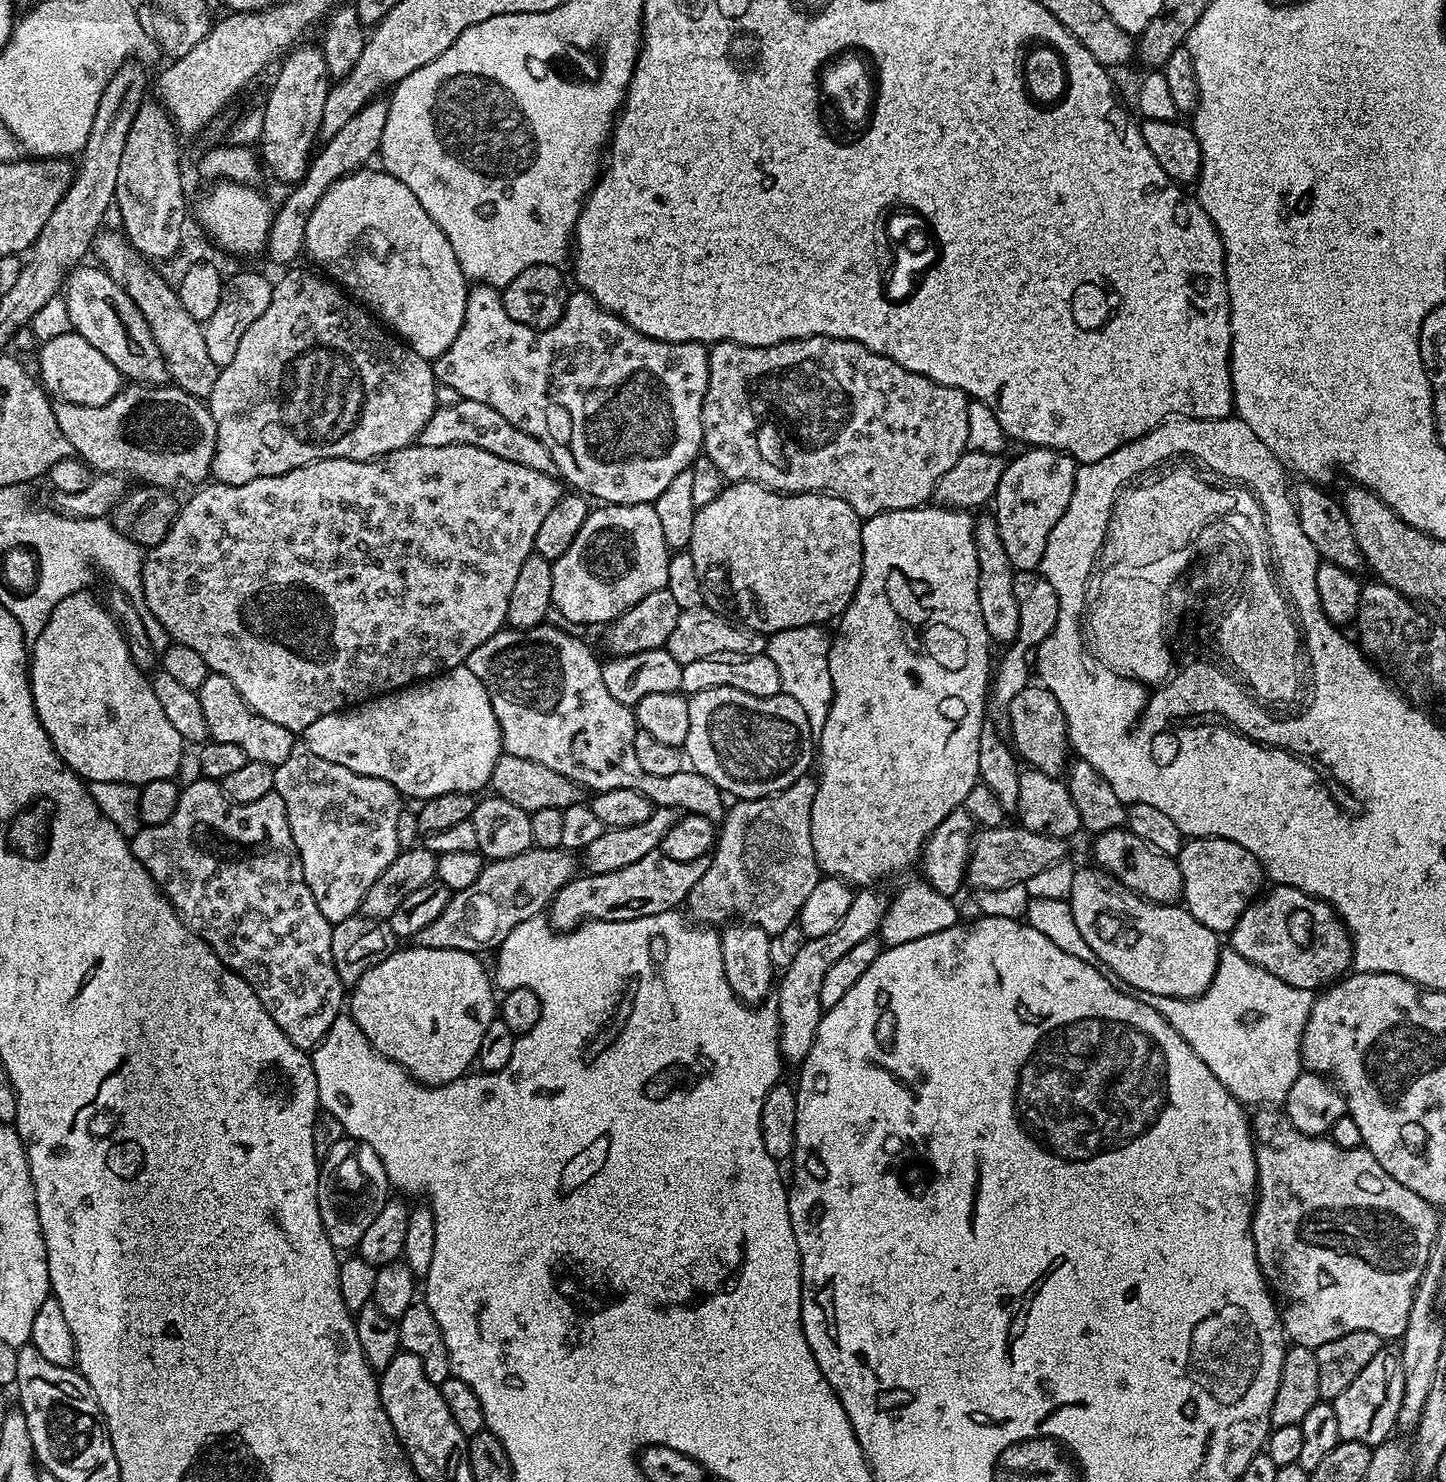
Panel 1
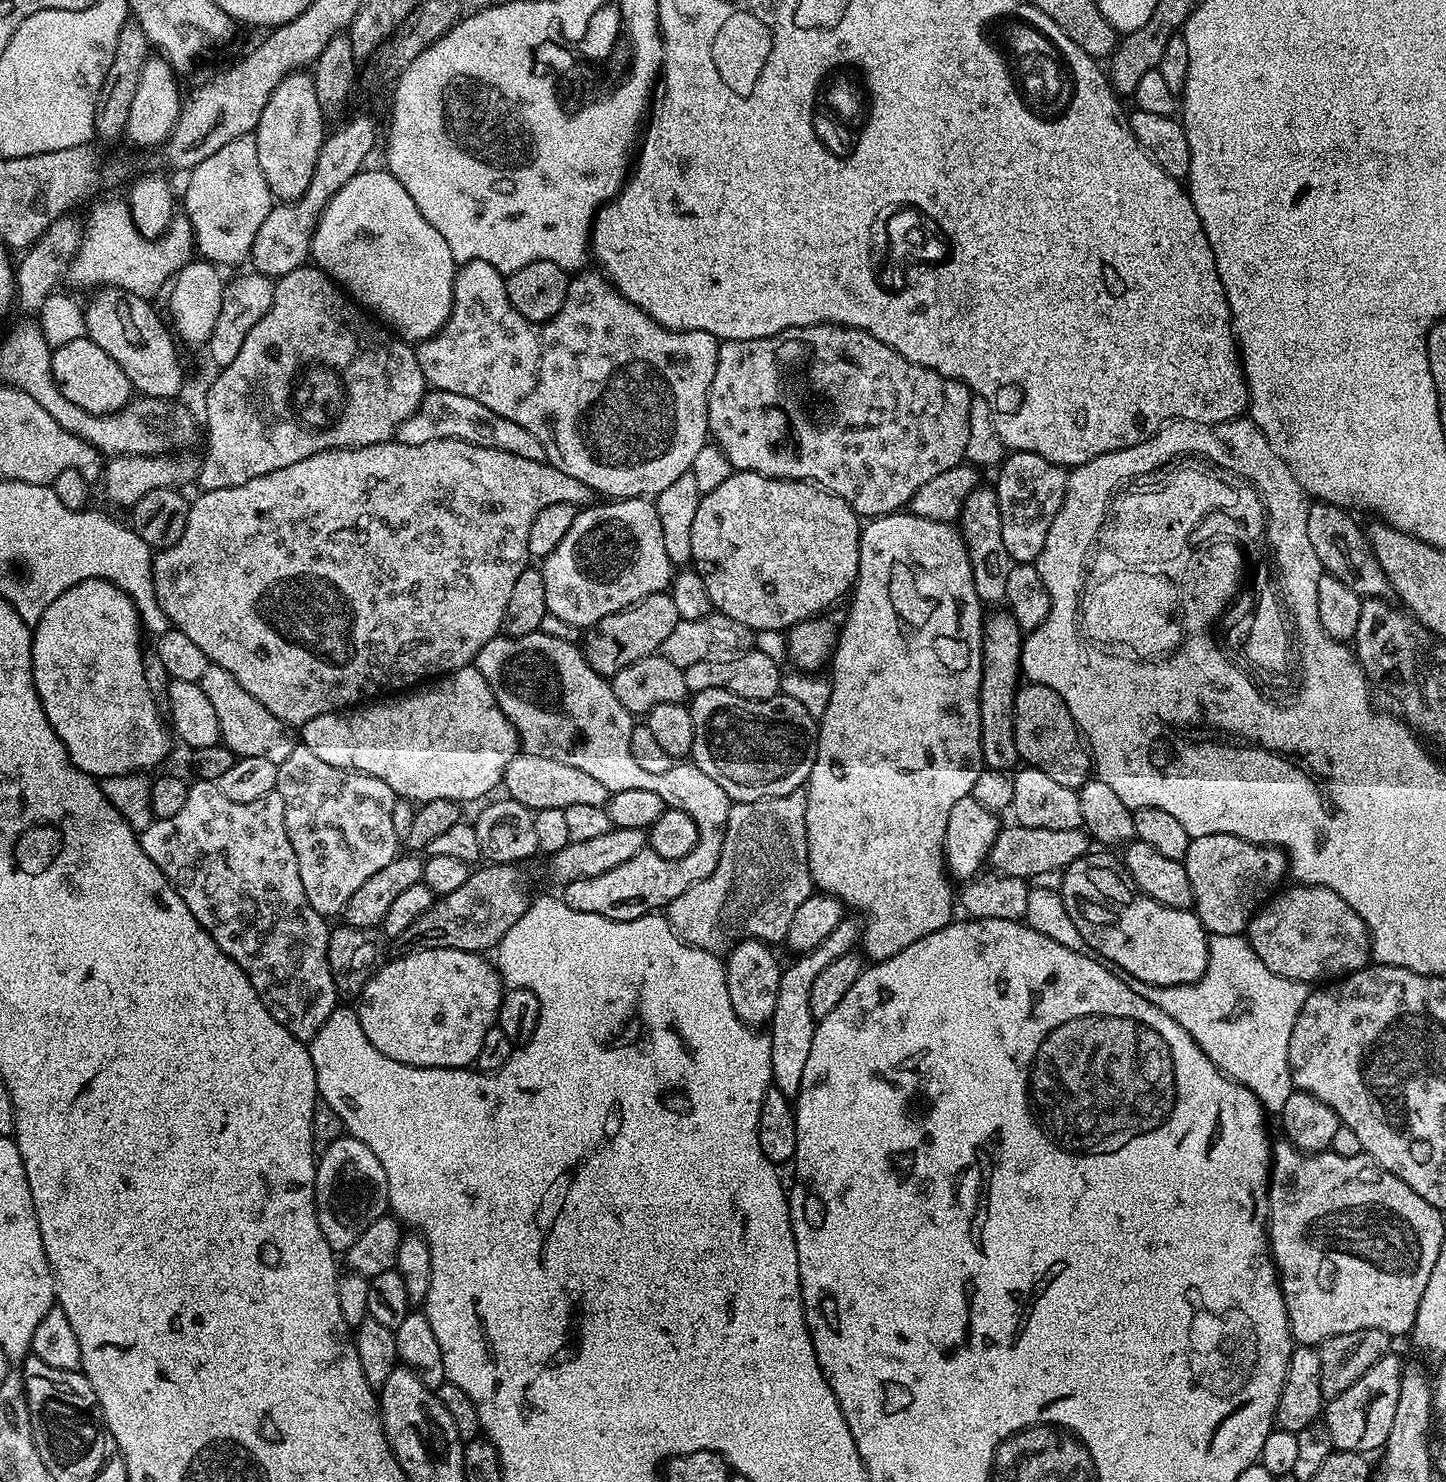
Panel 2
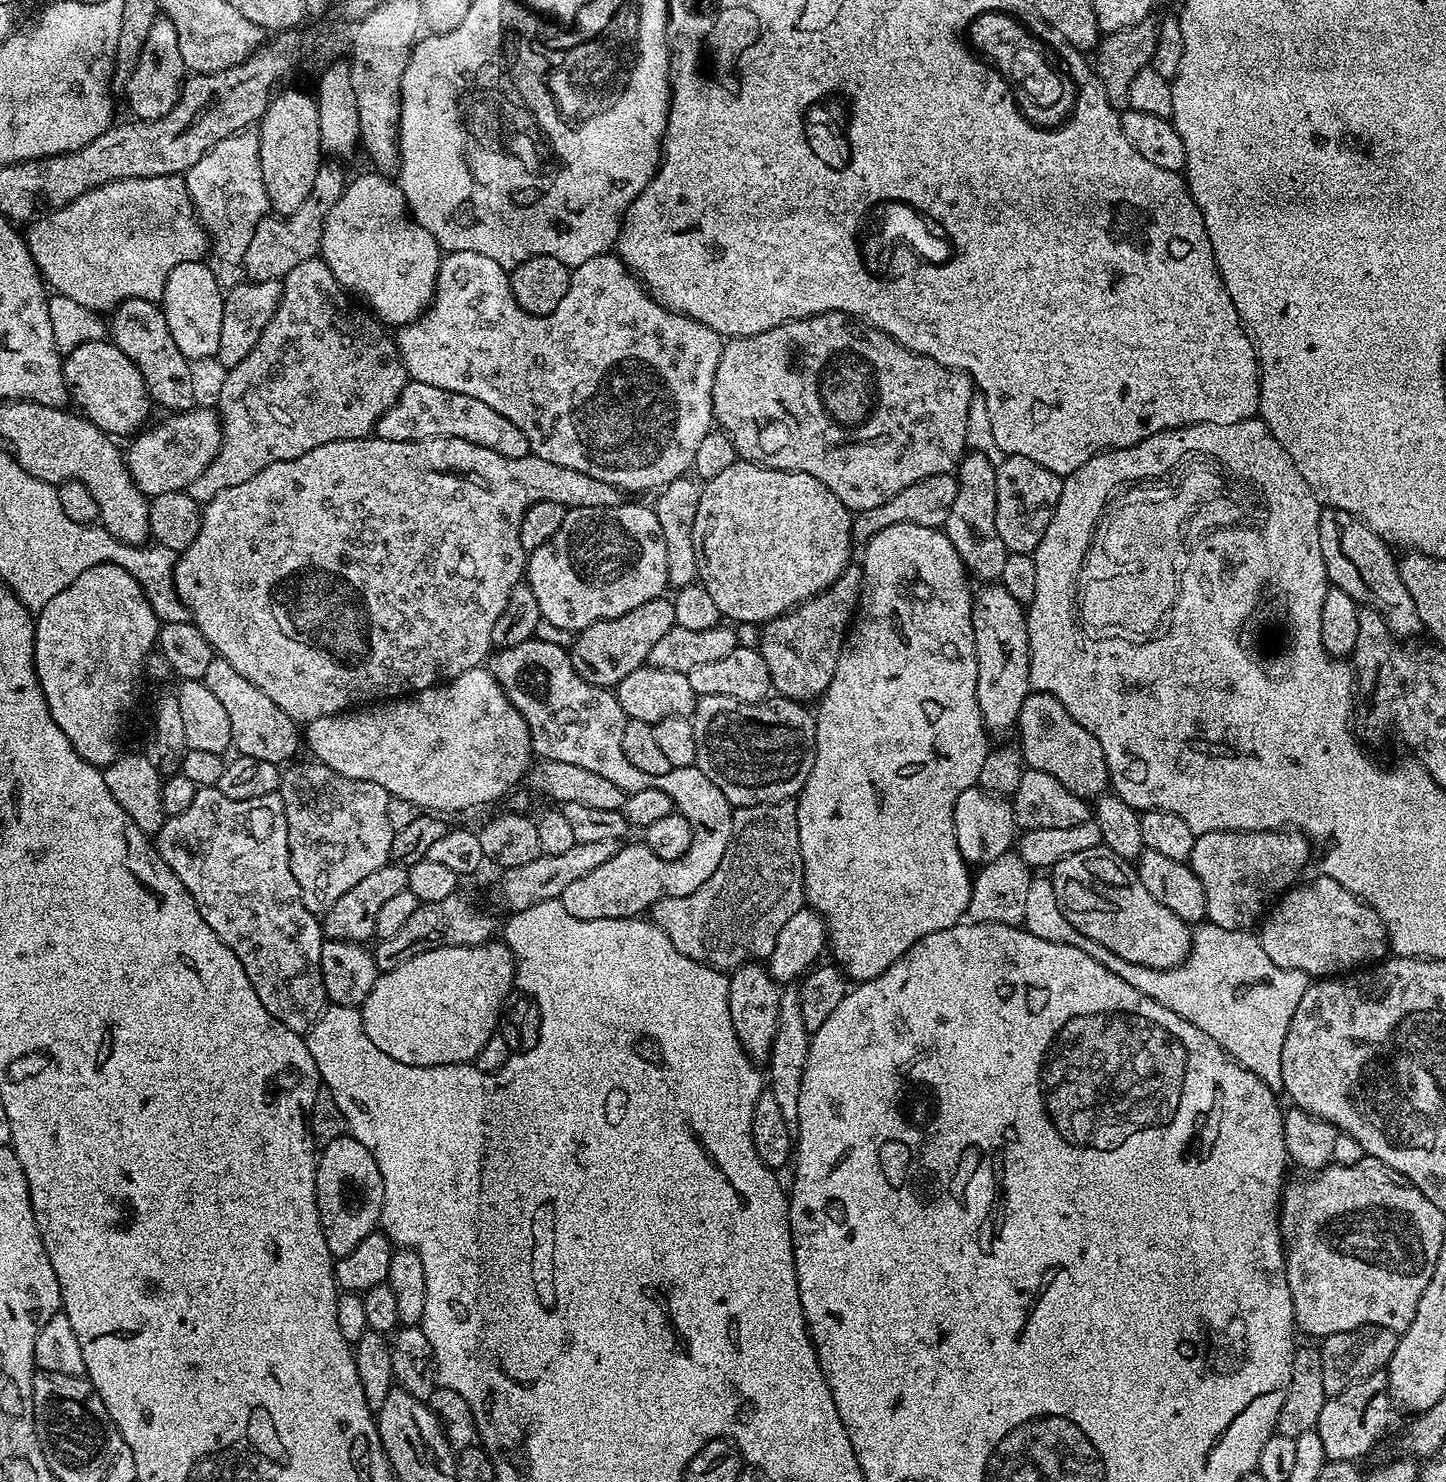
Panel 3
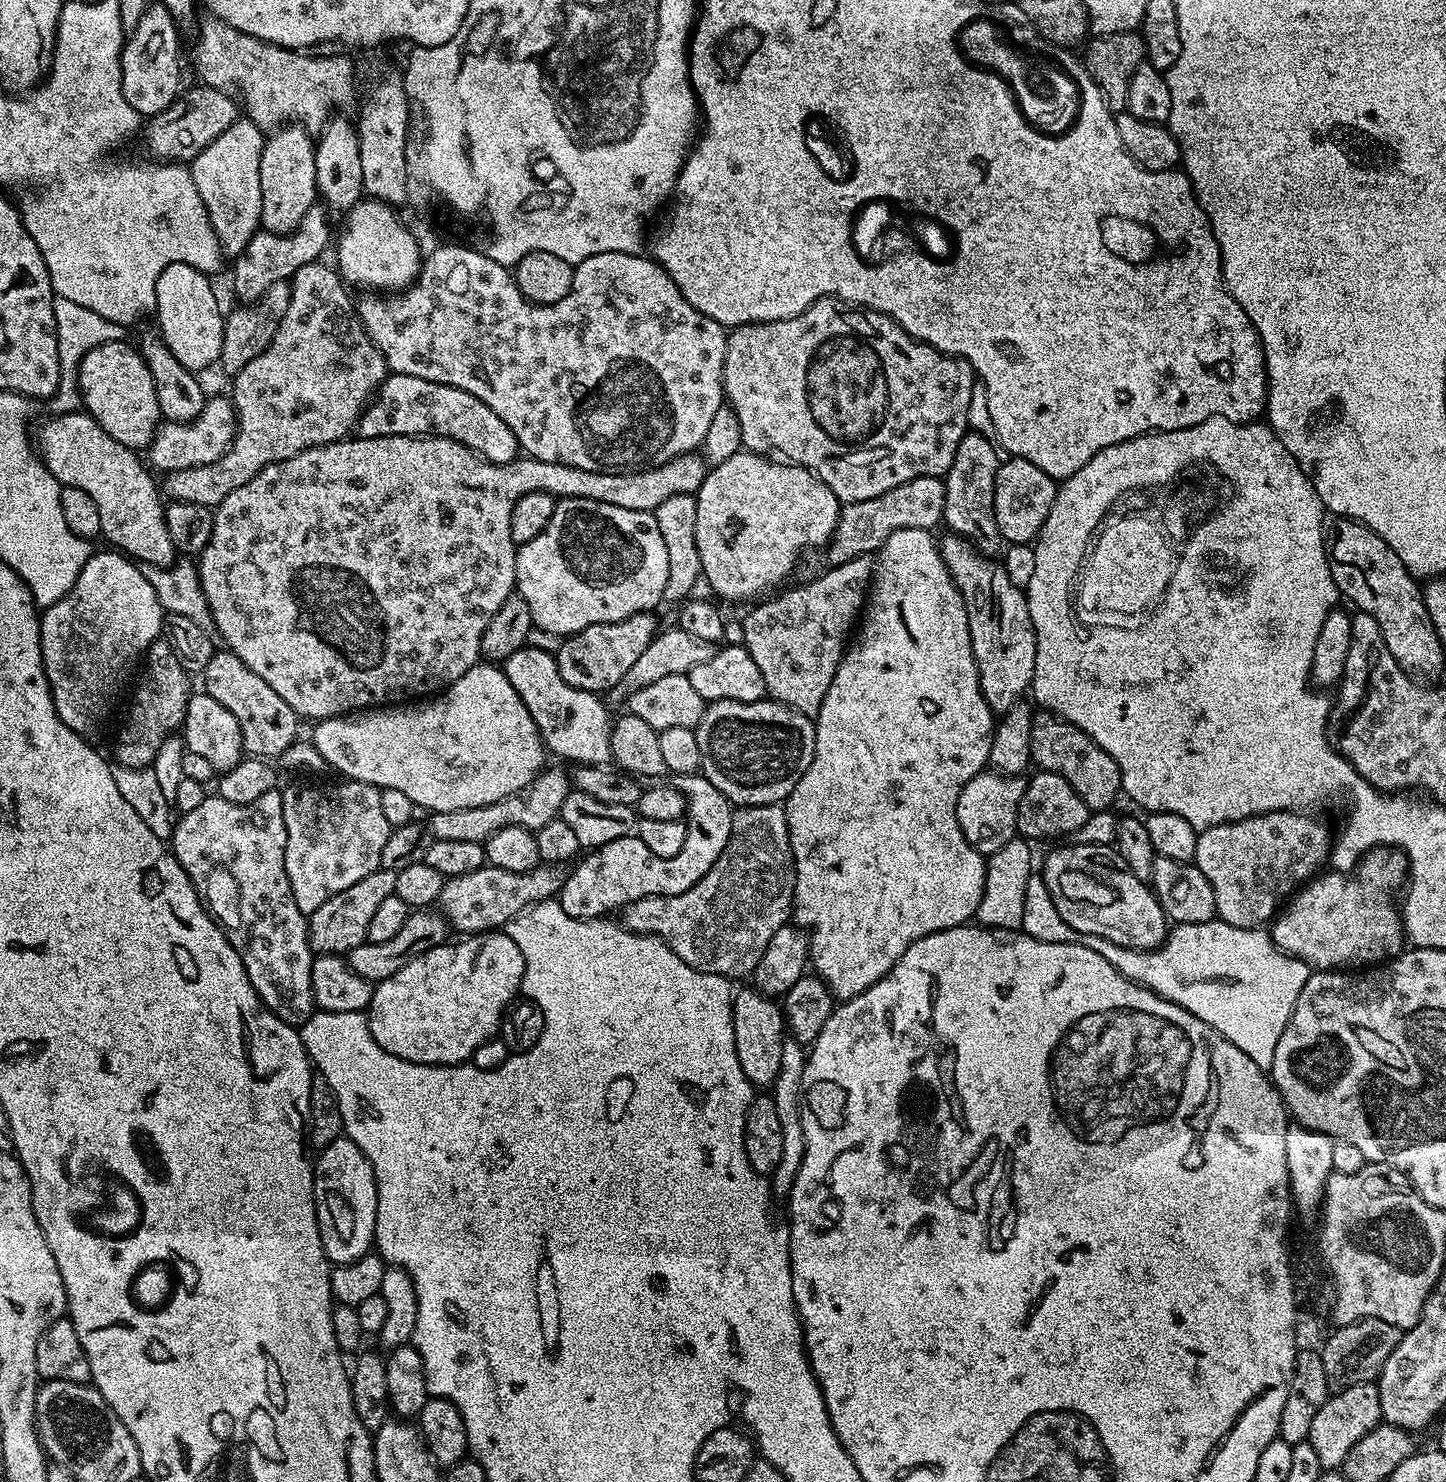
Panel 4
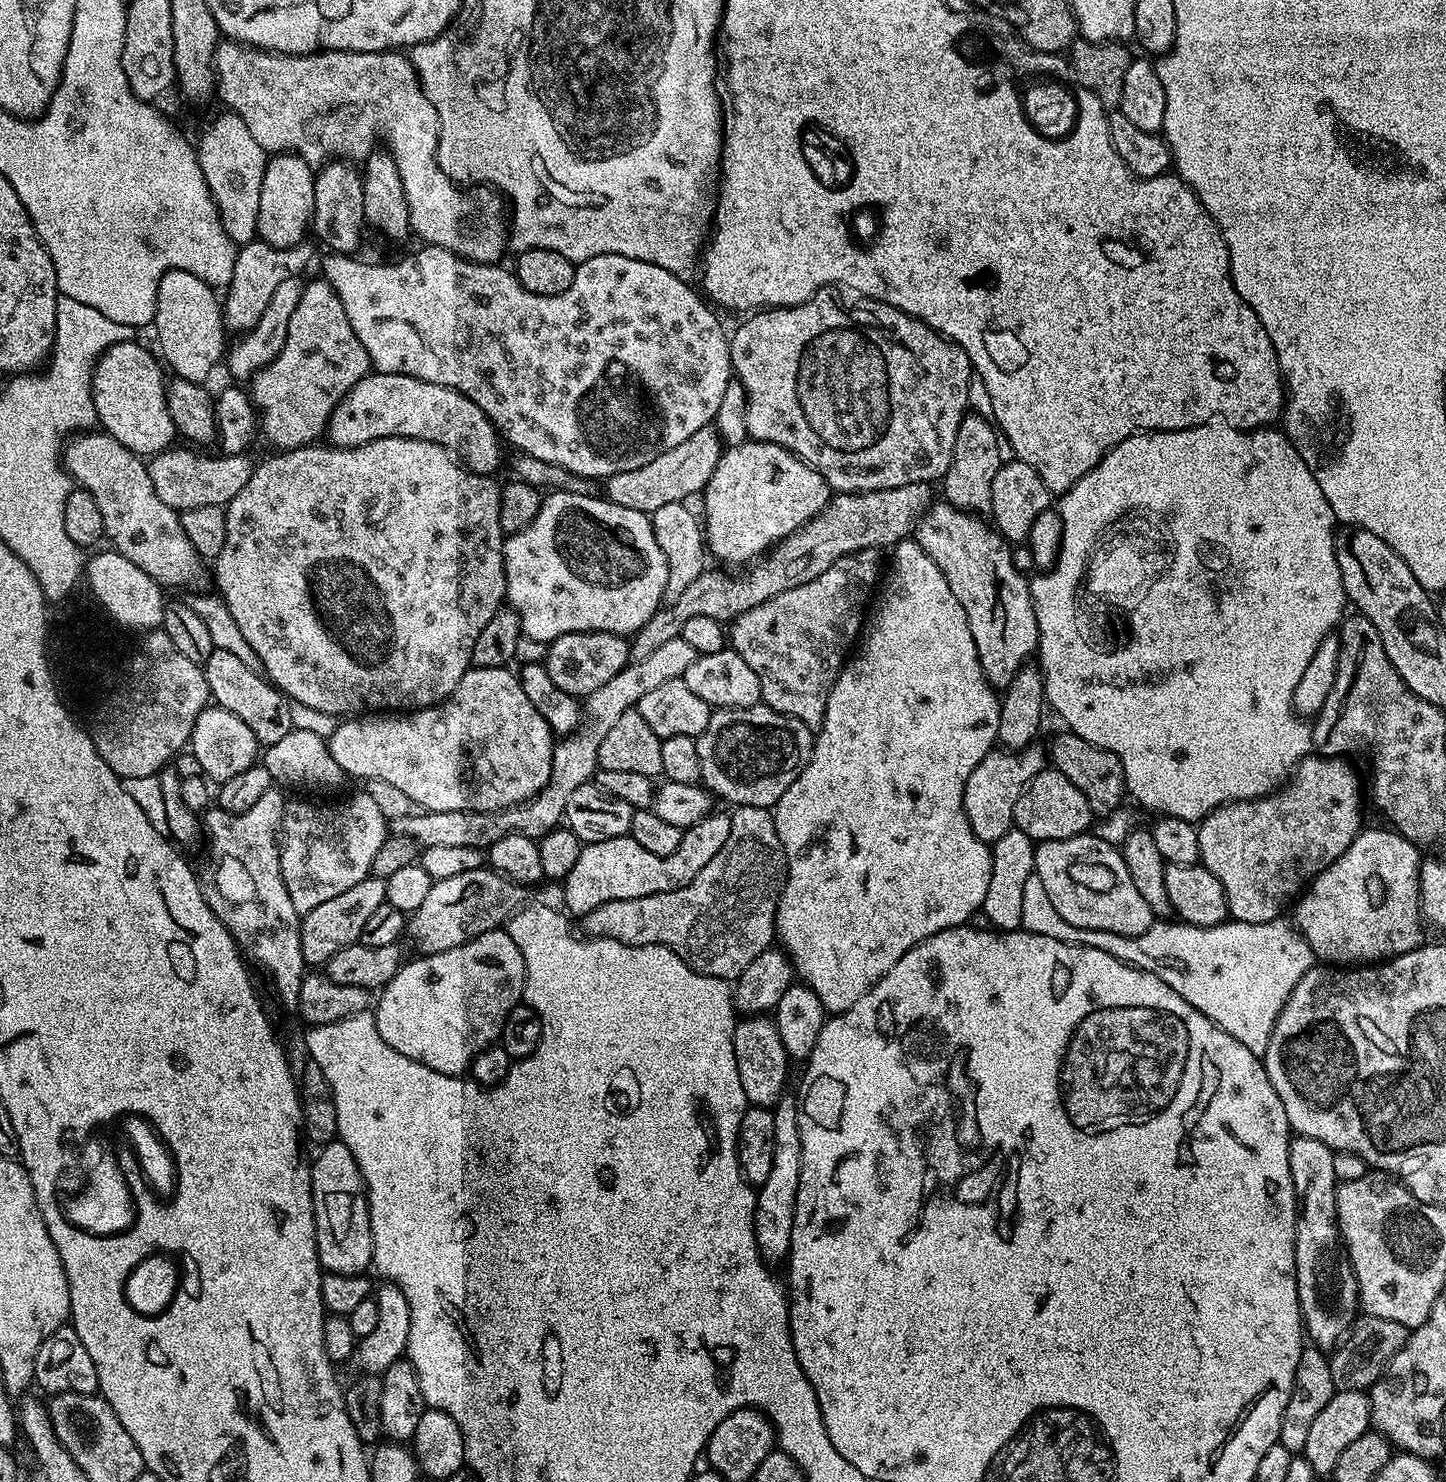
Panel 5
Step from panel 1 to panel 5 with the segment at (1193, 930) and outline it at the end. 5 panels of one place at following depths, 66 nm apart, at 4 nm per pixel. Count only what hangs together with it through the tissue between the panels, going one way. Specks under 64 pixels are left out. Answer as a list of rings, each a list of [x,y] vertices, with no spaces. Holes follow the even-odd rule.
[[[1095,834],[1065,840],[1041,840],[1036,844],[1034,872],[1042,880],[1046,893],[1062,918],[1070,925],[1086,930],[1110,930],[1114,934],[1146,934],[1154,922],[1152,908],[1138,894],[1130,870],[1126,870],[1121,849],[1102,842]]]

